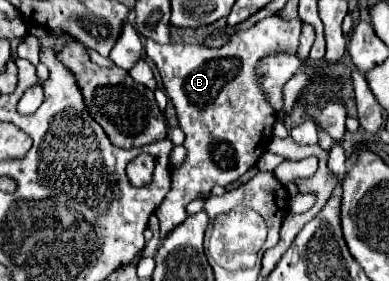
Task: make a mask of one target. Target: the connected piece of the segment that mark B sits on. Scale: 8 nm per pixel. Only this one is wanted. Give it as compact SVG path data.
M271 16L259 20L249 30L237 32L231 42L221 48L209 48L205 44L161 46L155 40L145 42L145 54L157 64L163 88L175 104L179 126L185 132L183 146L187 148L187 160L183 166L173 170L171 190L157 208L161 238L165 238L169 228L175 228L187 218L185 206L191 200L201 192L209 194L217 184L229 186L239 180L267 150L277 116L273 108L265 104L261 88L257 88L255 64L269 52L297 52L299 34L299 18L281 20L279 16Z

